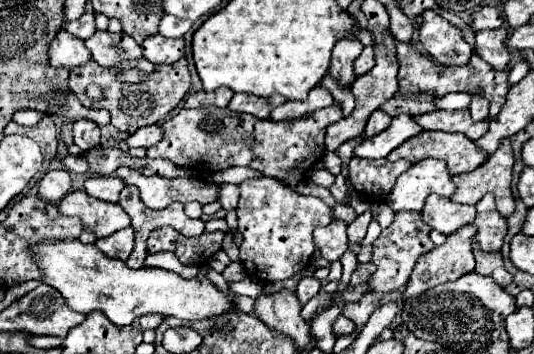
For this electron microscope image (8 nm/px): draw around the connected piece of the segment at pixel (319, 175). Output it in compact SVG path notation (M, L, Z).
M315 169L313 175L311 175L311 179L313 179L317 185L323 185L323 187L331 187L333 181L335 181L335 177L333 177L327 169Z

